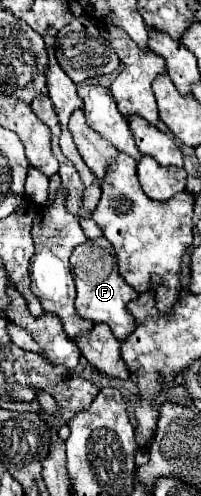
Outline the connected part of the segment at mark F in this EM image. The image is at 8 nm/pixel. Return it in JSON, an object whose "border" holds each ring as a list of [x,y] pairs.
{"border":[[[104,237],[78,245],[70,257],[70,269],[72,269],[74,283],[76,283],[76,293],[78,293],[76,295],[76,313],[82,319],[90,319],[94,323],[108,325],[120,343],[126,341],[126,337],[132,335],[132,331],[136,329],[134,317],[128,311],[128,303],[132,299],[136,299],[138,293],[120,277],[112,245]]]}

